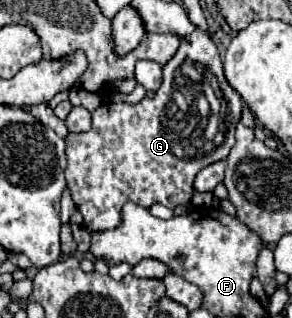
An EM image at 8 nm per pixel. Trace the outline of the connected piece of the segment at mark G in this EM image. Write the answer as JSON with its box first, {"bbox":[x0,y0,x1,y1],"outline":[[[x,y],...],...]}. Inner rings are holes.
{"bbox":[67,26,241,232],"outline":[[[197,26],[191,34],[181,40],[175,56],[163,66],[163,84],[153,98],[143,98],[137,104],[127,102],[103,102],[93,112],[93,128],[83,134],[69,134],[67,142],[67,186],[71,190],[73,202],[83,214],[83,228],[89,232],[111,230],[119,226],[121,206],[127,200],[133,200],[137,206],[151,208],[153,204],[163,204],[167,208],[175,208],[181,204],[191,204],[193,196],[193,180],[197,172],[213,162],[225,160],[229,150],[235,144],[235,126],[241,118],[241,96],[227,84],[223,76],[223,64],[217,46],[213,40]],[[199,96],[205,96],[211,114],[201,122],[201,114],[197,108]],[[209,140],[215,146],[199,154],[203,142]]]}

